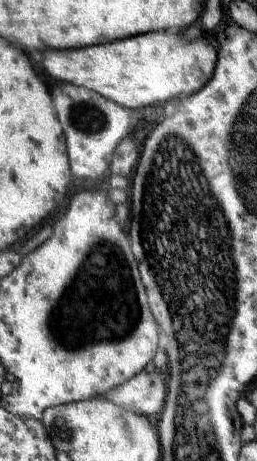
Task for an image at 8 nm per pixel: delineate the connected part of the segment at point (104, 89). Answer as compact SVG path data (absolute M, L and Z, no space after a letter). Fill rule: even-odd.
M166 32L141 34L80 50L40 52L44 70L58 82L82 84L130 110L168 102L170 98L175 102L180 94L198 92L212 78L217 61L217 51L205 36L187 40L180 34L176 38Z

